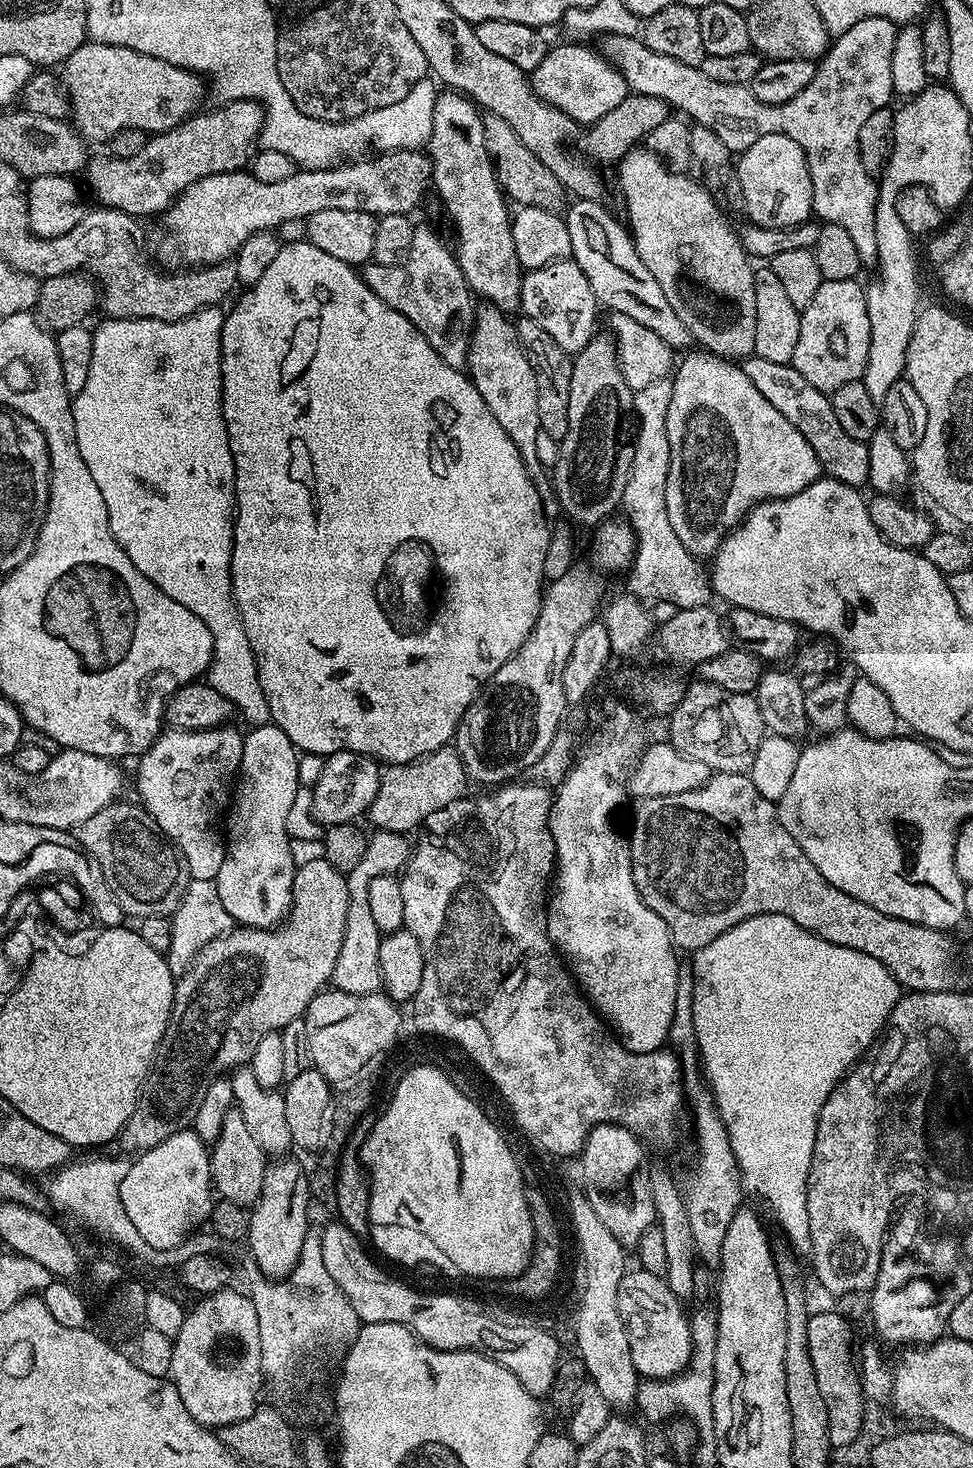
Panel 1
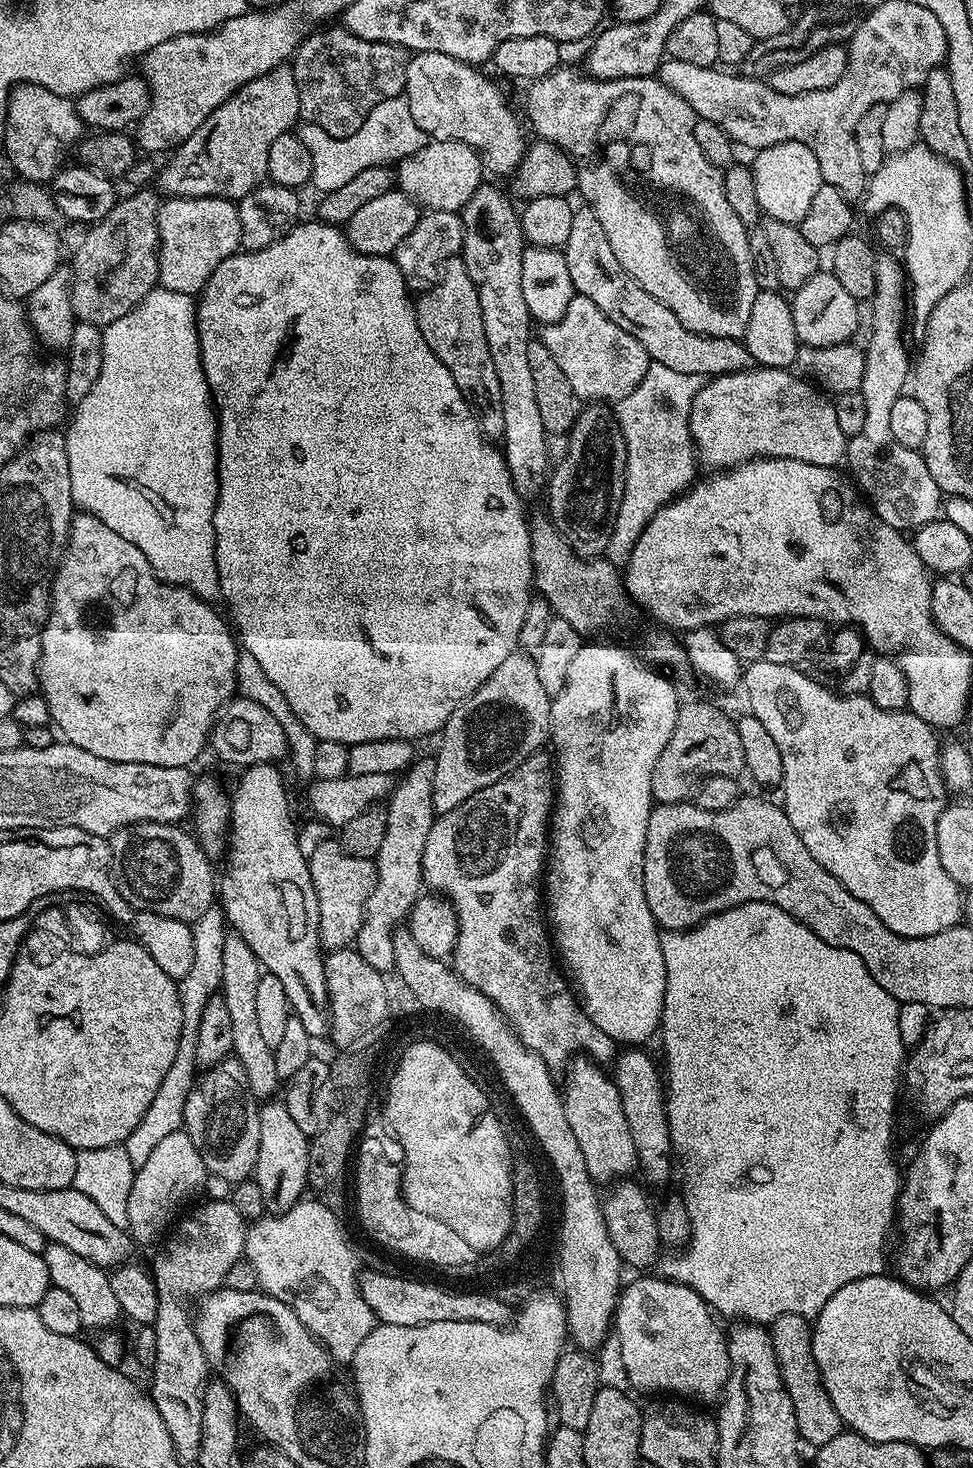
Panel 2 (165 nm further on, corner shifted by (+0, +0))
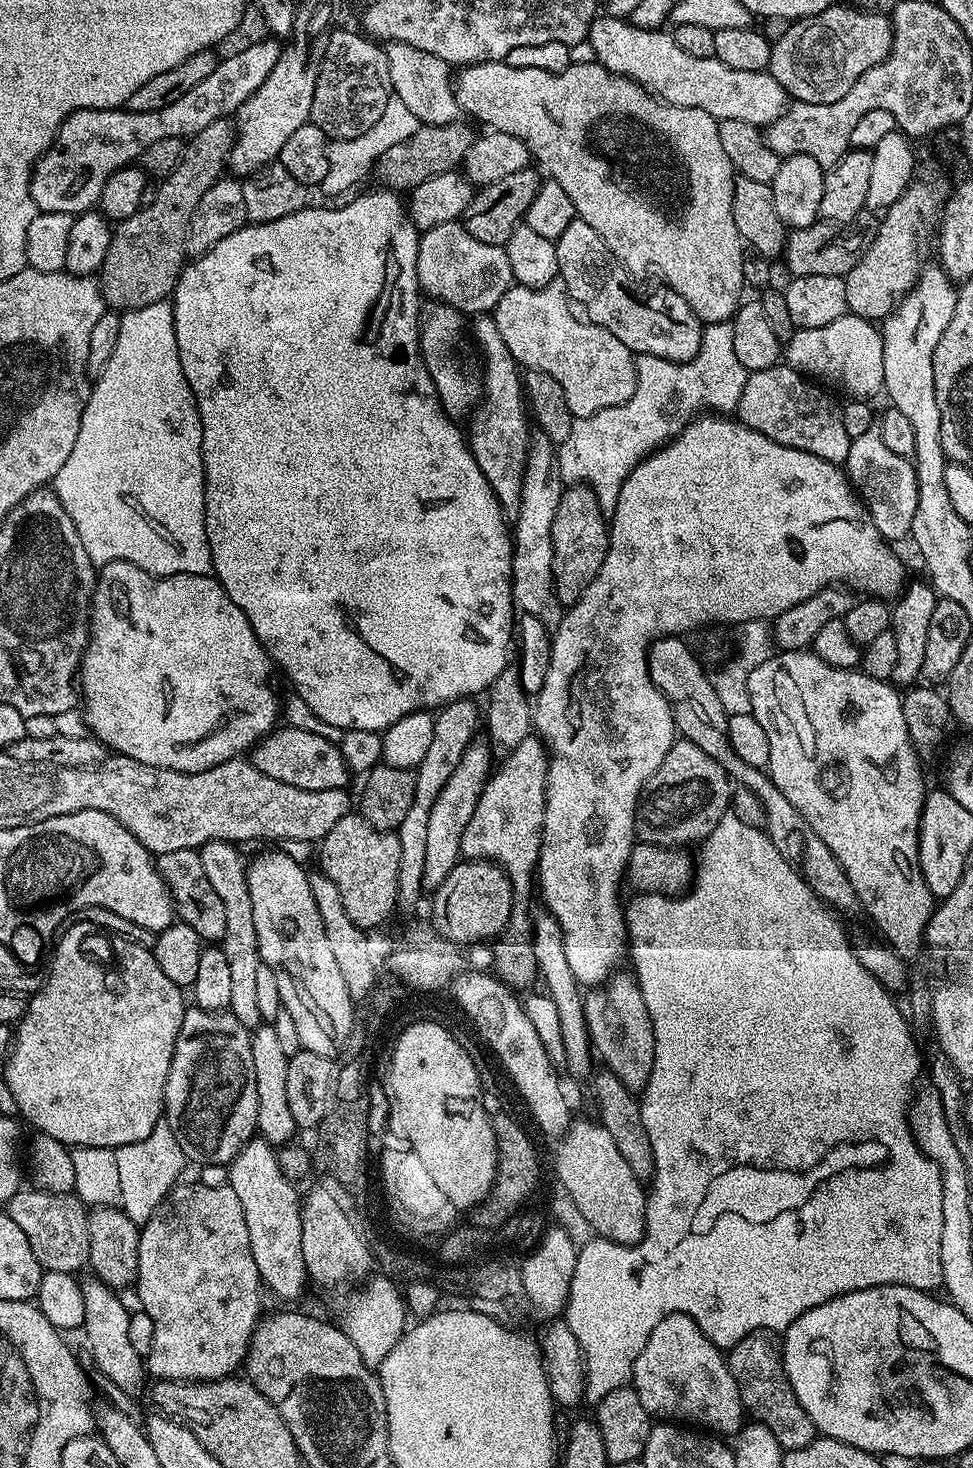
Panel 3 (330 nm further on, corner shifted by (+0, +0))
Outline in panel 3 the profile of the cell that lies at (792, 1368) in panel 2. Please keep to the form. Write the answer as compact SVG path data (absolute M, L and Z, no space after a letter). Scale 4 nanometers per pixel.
M775 1331L751 1332L733 1348L727 1349L726 1359L730 1374L734 1374L734 1382L738 1386L740 1401L749 1413L757 1412L760 1415L757 1416L759 1423L772 1431L781 1448L793 1452L802 1446L810 1446L810 1442L817 1439L814 1422L810 1422L806 1410L802 1410L784 1373L782 1344Z

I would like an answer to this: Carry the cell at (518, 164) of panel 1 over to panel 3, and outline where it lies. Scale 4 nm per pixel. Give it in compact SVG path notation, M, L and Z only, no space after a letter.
M392 42L387 45L386 51L390 62L392 91L398 98L402 98L410 114L414 114L414 118L418 118L421 124L457 123L462 111L456 104L454 72L448 63L409 44Z

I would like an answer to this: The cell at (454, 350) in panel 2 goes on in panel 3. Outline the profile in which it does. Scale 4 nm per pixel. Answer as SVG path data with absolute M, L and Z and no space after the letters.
M480 314L473 320L476 321L473 324L471 321L470 332L475 343L482 349L484 394L482 403L475 409L470 420L470 447L472 456L478 462L482 474L486 474L486 482L490 482L490 490L494 490L501 508L515 510L520 506L524 464L528 461L530 447L530 420L526 415L522 372L510 350L506 350L506 342L502 342L502 334L498 334L495 319L491 315Z

